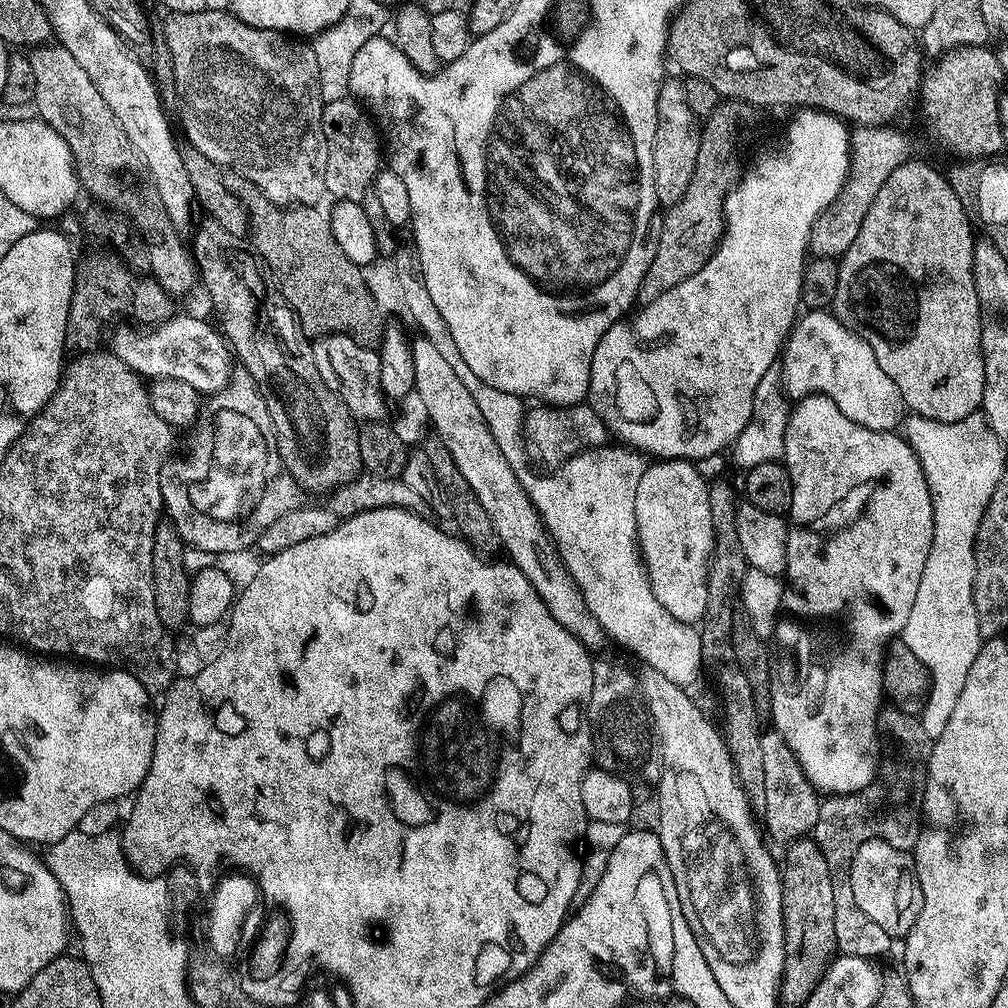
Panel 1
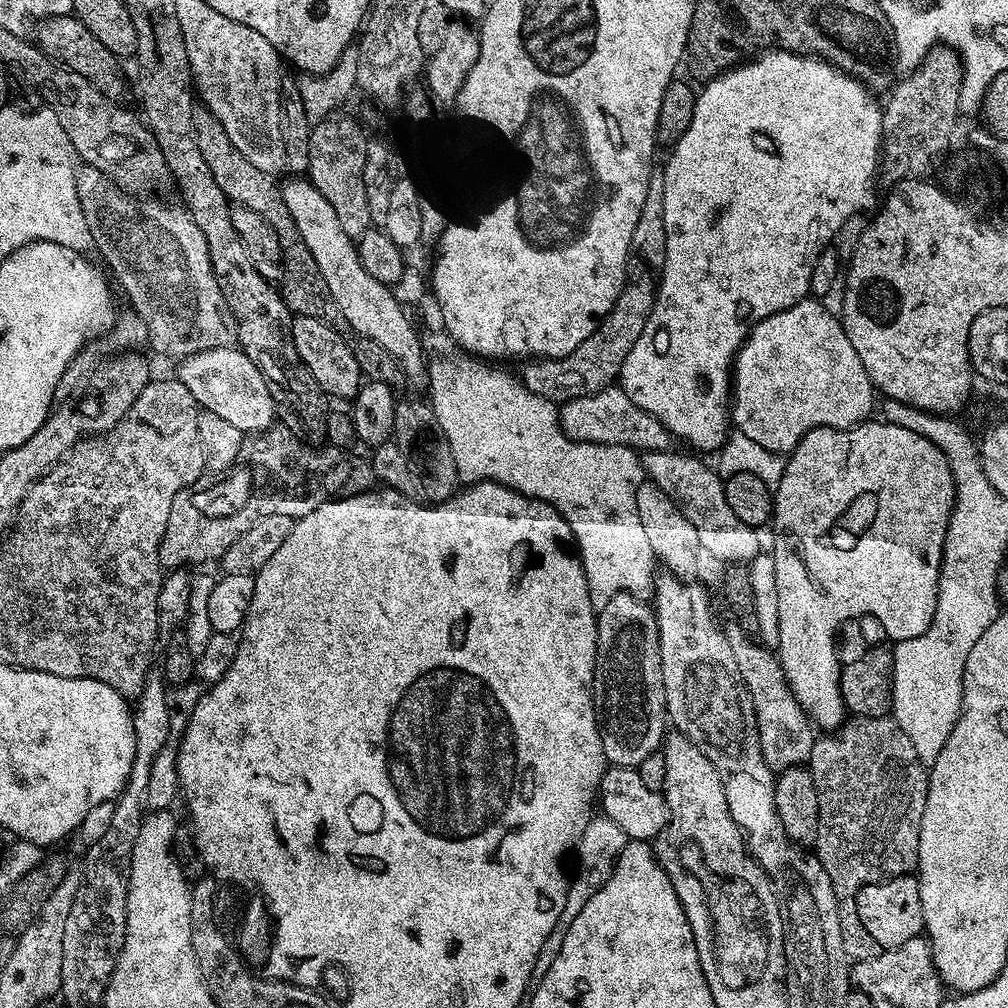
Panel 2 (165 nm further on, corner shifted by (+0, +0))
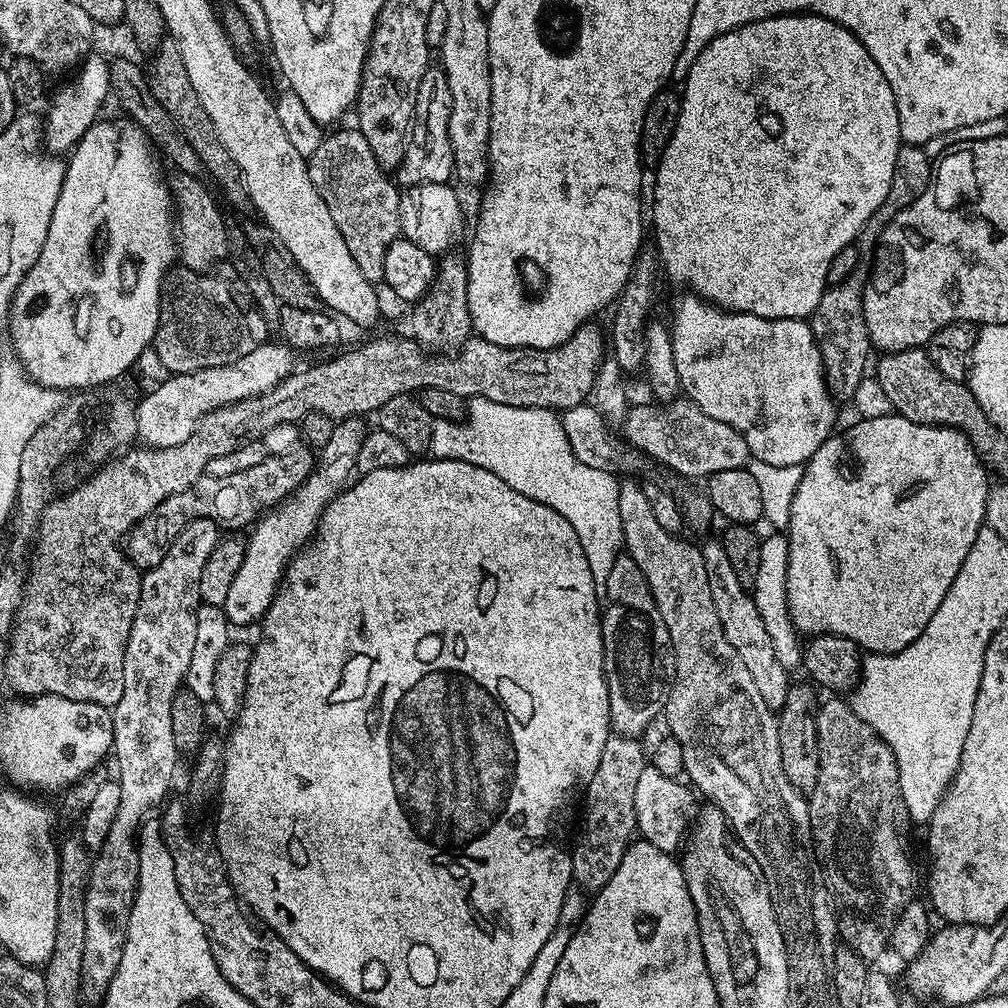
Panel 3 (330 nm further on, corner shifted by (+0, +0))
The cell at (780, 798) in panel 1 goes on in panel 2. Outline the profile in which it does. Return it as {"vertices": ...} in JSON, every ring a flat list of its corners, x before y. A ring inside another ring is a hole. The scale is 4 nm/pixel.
{"vertices":[[725,623,722,631,730,642,734,663,738,665,738,670,742,670,742,682,746,682,746,690,750,690,750,698,754,702,754,718,760,735,762,758,774,770,807,765,818,736,812,721,808,719,786,682,779,655,773,649,764,647,759,639,753,638,746,630,742,630,738,623]]}

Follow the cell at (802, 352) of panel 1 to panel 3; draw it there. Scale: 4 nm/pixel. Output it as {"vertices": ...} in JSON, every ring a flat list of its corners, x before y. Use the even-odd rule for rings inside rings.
{"vertices":[[695,294,687,295,673,306,672,324,670,323,674,366,678,370,683,395,706,414,710,414,710,418,718,418,718,422,726,422,726,426,734,426,734,430,738,430,738,434,742,434,751,459,761,460,770,466,794,466,795,464,803,466,807,464,808,459,818,450,818,446,822,446,822,442,826,442,837,427,837,425,835,426,835,406,837,407,837,405,829,393,828,383,824,381,824,364,820,360,820,351,816,345,816,339,812,337,811,323,807,319,767,320,749,312,729,312,715,304,709,304,706,300,701,300]]}

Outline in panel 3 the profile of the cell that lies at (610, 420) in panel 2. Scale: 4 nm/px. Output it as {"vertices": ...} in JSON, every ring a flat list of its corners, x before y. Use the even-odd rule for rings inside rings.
{"vertices":[[676,398,667,405,665,412,659,412,657,405,636,404,624,415,623,439,631,447,644,453,645,457,661,460,680,476,713,476,718,470,743,468,750,459,750,453,742,434,718,418,710,418,696,404,687,398]]}

